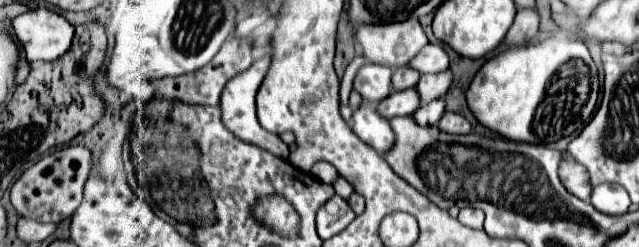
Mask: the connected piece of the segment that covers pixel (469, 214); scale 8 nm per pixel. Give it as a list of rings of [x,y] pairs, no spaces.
[[[461,208],[461,212],[459,212],[459,222],[465,224],[465,226],[469,226],[469,228],[481,230],[481,228],[483,228],[483,214],[481,214],[481,210],[477,210],[477,208]]]

